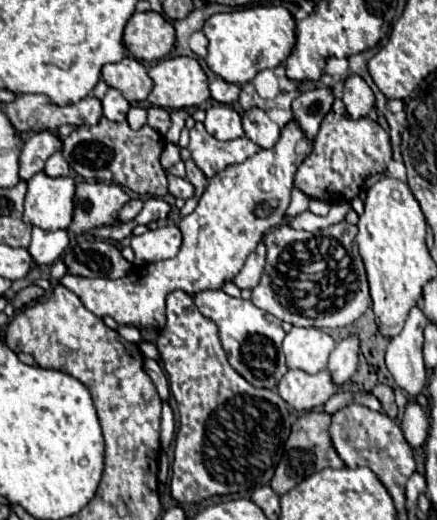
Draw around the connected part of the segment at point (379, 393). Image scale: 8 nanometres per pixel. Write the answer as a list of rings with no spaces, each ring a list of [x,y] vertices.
[[[378,384],[378,386],[372,388],[372,394],[382,402],[386,414],[388,414],[390,418],[396,418],[398,406],[396,406],[396,402],[394,402],[394,390],[392,390],[390,386],[386,386],[386,384]]]

